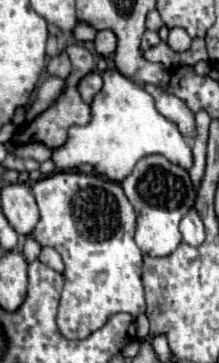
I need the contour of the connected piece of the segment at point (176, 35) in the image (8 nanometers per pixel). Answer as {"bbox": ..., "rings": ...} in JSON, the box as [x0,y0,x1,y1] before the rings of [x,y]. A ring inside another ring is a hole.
{"bbox":[168,29,192,53],"rings":[[[172,29],[170,35],[168,35],[168,47],[172,51],[176,51],[176,53],[188,51],[190,49],[190,43],[192,43],[190,35],[186,35],[186,31],[182,31],[182,29]]]}

